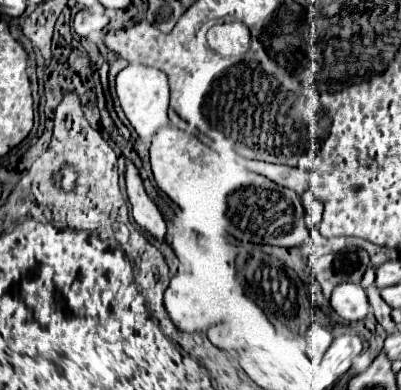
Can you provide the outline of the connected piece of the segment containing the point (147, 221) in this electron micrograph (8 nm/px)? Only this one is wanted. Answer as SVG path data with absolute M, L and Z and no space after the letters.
M128 161L126 163L126 191L128 191L128 201L132 205L132 217L134 221L148 231L154 239L164 241L166 239L166 223L158 211L158 207L150 201L142 187L142 179L138 175L138 169Z

